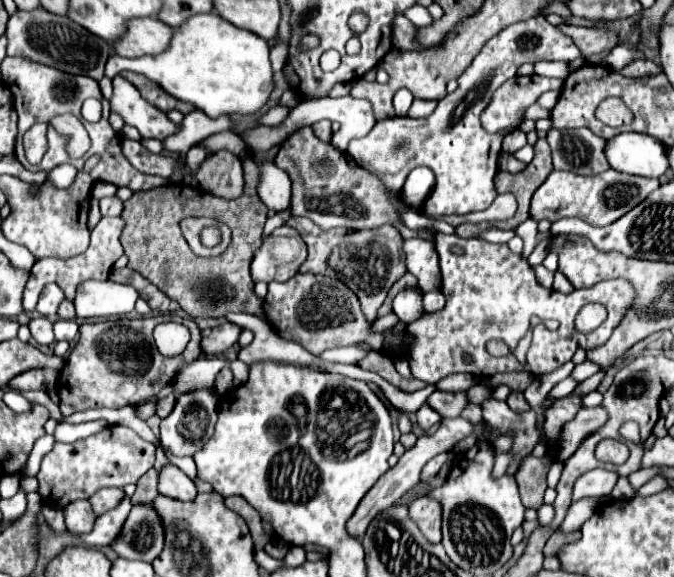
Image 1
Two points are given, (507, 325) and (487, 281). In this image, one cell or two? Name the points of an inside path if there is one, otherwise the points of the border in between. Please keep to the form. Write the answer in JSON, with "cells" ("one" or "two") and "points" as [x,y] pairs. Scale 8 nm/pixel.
{"cells":"one","points":[[505,299]]}

